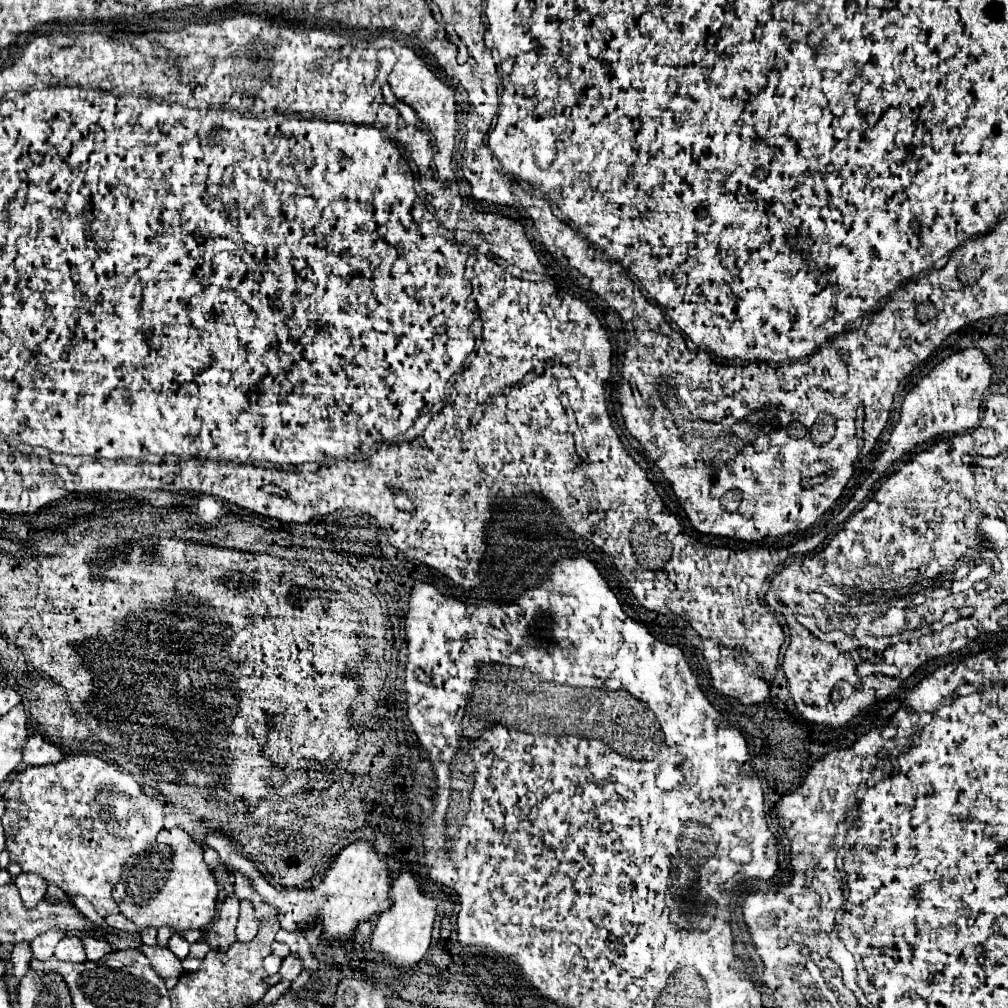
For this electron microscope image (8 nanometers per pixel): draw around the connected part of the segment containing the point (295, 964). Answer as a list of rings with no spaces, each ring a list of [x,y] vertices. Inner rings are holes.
[[[288,956],[288,958],[282,960],[282,966],[280,966],[278,974],[280,974],[282,980],[288,980],[292,984],[300,976],[300,972],[302,972],[302,962],[298,958],[294,958],[294,956]]]

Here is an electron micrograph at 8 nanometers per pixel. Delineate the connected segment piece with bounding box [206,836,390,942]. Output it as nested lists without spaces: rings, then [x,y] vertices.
[[[208,836],[206,844],[218,852],[220,862],[228,872],[242,872],[250,880],[252,888],[262,896],[262,900],[278,910],[278,922],[286,932],[304,932],[306,926],[320,924],[322,934],[328,942],[344,942],[354,934],[356,926],[362,920],[370,920],[390,908],[390,874],[386,864],[378,858],[376,850],[368,842],[358,840],[340,850],[326,868],[322,882],[316,888],[308,890],[276,890],[266,882],[260,870],[248,858],[244,858],[236,850],[236,846],[230,844],[230,840],[222,836]]]

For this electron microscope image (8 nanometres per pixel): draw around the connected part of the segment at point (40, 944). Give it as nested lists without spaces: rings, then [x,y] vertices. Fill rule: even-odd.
[[[52,930],[52,932],[44,932],[44,936],[38,936],[36,940],[30,942],[32,946],[32,956],[36,960],[48,960],[54,954],[56,944],[64,938],[64,932],[60,930]]]

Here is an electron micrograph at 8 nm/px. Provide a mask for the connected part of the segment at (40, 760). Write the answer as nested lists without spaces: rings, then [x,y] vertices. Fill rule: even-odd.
[[[30,736],[22,750],[22,760],[28,766],[42,766],[42,764],[54,764],[64,758],[64,752],[56,748],[54,744],[46,742],[42,736]]]

